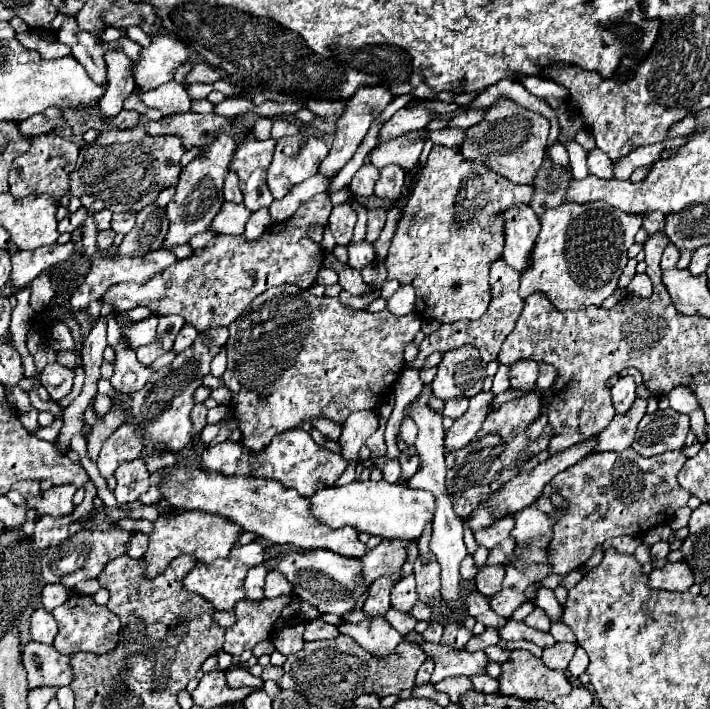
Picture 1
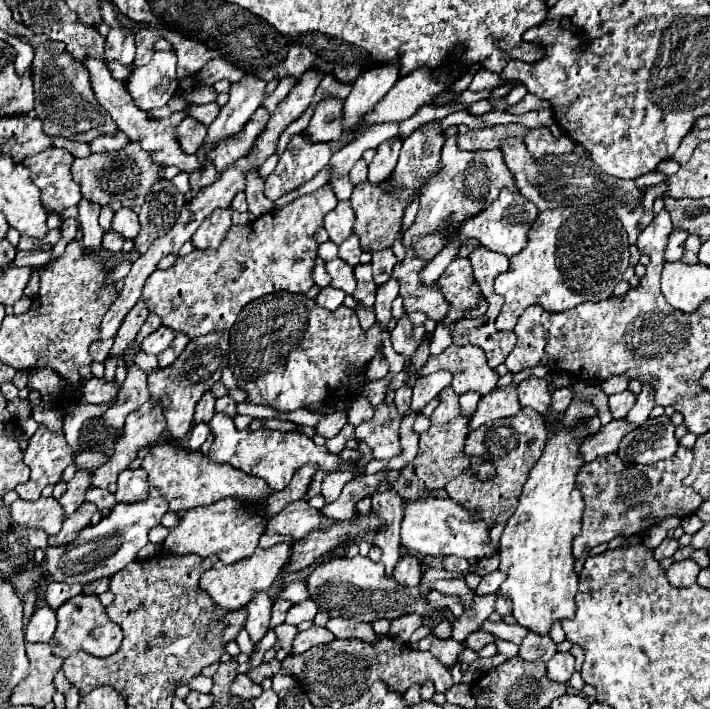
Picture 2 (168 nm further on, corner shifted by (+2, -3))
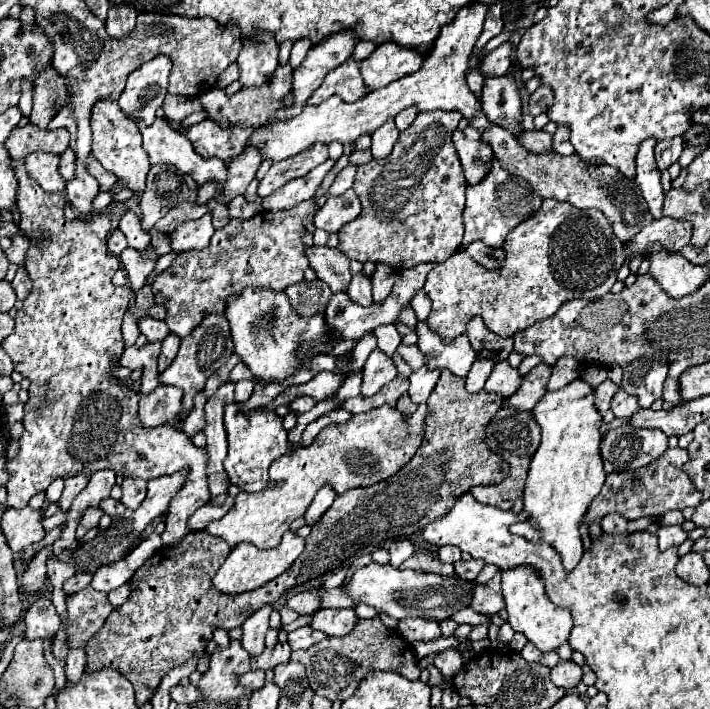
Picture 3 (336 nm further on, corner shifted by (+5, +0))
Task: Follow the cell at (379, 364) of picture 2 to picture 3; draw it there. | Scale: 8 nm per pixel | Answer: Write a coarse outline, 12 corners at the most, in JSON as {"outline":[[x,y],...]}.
{"outline":[[353,275],[347,295],[361,307],[371,307],[371,279]]}

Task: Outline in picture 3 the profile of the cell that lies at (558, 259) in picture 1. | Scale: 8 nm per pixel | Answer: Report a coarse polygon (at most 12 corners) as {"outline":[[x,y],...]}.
{"outline":[[545,199],[489,275],[427,275],[445,345],[467,319],[515,331],[603,297],[627,259],[603,211]]}

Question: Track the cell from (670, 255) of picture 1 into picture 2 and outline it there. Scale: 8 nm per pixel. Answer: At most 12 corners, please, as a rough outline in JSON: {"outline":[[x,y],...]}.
{"outline":[[672,230],[666,246],[666,260],[682,258],[686,230]]}

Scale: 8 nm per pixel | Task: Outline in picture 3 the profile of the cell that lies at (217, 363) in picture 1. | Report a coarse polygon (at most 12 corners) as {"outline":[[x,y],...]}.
{"outline":[[251,381],[235,383],[235,401],[247,401],[253,393]]}

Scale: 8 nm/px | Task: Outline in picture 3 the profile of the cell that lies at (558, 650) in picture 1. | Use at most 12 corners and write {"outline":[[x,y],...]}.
{"outline":[[559,661],[551,669],[551,681],[573,689],[581,681],[581,667]]}

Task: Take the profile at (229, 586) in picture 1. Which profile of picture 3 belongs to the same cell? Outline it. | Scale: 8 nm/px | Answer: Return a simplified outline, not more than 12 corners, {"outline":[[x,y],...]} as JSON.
{"outline":[[285,531],[273,549],[241,543],[211,579],[227,595],[269,583],[305,547]]}

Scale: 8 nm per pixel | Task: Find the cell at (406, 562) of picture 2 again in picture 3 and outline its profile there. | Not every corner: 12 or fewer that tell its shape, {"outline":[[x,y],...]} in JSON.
{"outline":[[409,539],[389,547],[391,567],[399,567],[415,547]]}

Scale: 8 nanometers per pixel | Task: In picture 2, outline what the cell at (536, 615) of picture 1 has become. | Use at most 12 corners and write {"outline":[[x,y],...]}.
{"outline":[[528,632],[520,644],[520,658],[548,662],[556,654],[550,636]]}

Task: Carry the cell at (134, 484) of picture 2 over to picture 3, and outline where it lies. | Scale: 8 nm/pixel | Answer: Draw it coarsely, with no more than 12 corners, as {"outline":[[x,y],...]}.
{"outline":[[125,477],[121,503],[139,507],[147,495],[147,481]]}

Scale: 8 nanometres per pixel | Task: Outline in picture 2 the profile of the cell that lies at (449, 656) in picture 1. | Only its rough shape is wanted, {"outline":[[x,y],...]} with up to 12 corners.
{"outline":[[430,632],[418,648],[432,652],[444,666],[458,662],[464,644],[434,638]]}

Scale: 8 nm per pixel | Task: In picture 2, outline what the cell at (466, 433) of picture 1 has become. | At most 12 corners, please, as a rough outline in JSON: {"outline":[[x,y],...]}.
{"outline":[[516,384],[480,398],[470,428],[522,410]]}

